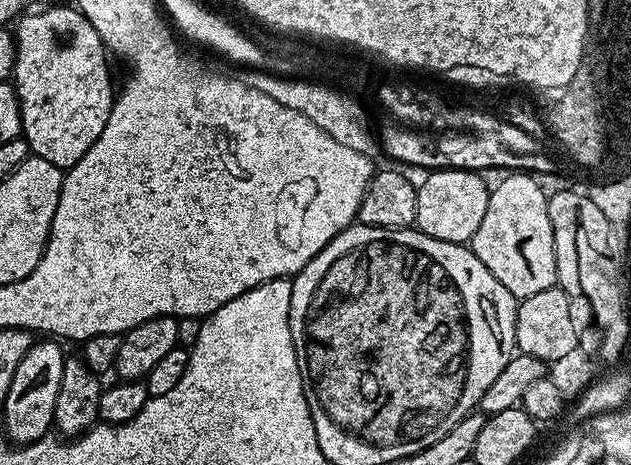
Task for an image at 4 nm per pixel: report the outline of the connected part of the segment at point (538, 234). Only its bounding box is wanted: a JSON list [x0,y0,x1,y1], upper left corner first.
[468,173,558,301]

